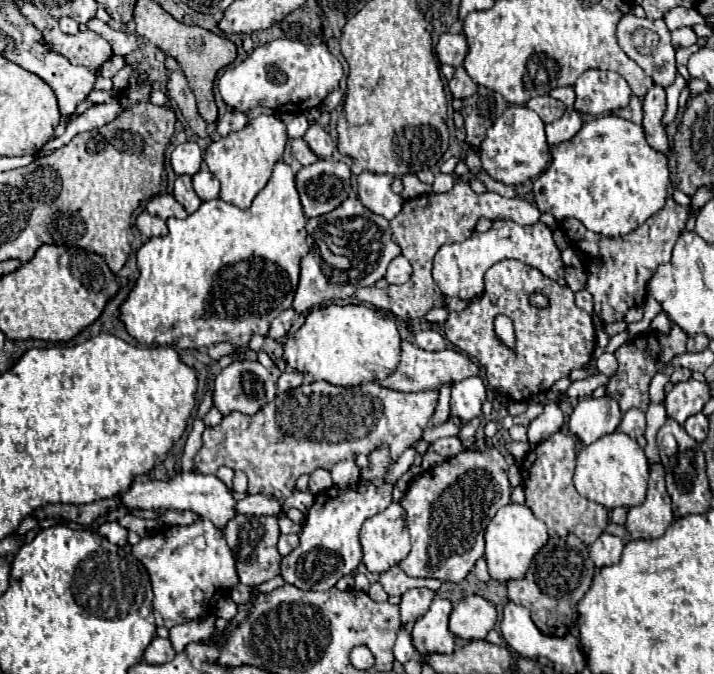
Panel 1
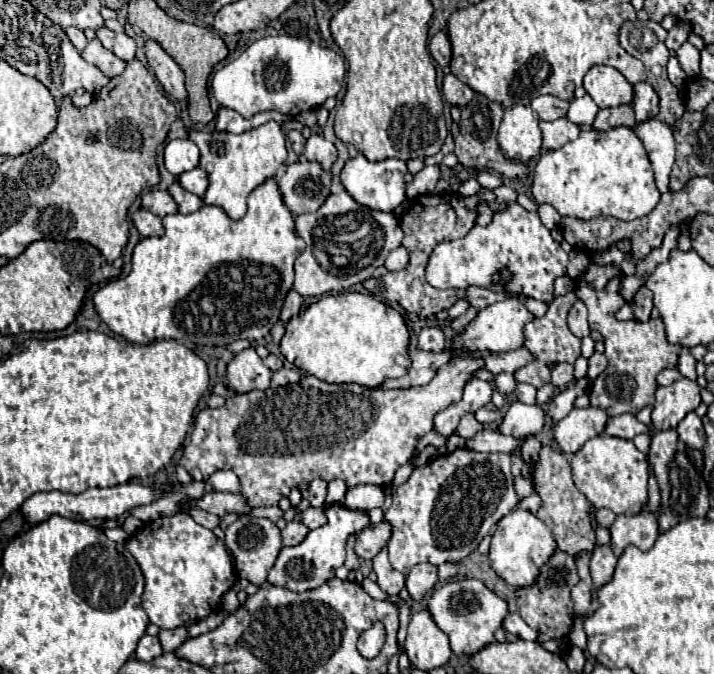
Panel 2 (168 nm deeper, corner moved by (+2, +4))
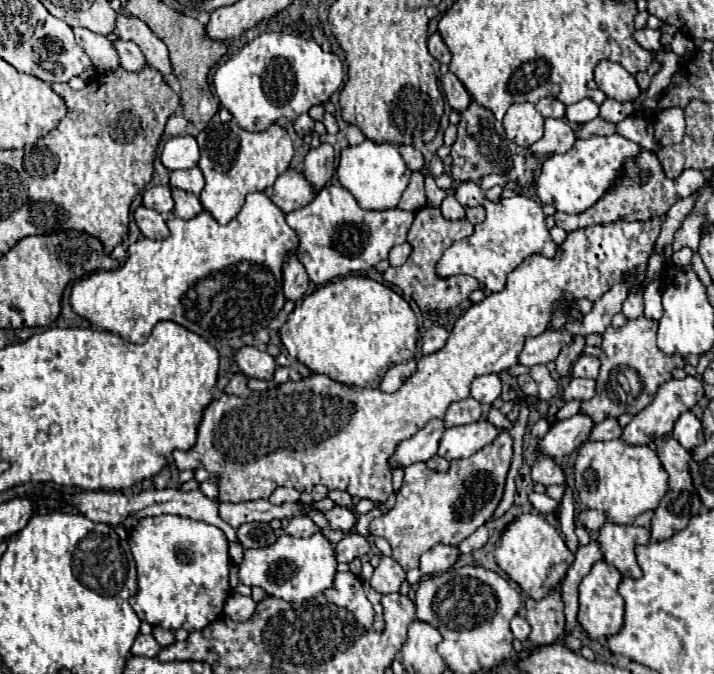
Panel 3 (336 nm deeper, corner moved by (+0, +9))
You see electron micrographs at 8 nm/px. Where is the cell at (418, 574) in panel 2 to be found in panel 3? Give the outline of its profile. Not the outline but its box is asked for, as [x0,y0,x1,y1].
[420,543,460,575]

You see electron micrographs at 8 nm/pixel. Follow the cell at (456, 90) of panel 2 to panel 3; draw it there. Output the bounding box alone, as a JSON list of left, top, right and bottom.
[440,73,470,113]

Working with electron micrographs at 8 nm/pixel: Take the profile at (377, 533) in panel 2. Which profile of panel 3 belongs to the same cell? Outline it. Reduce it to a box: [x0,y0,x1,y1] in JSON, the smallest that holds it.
[334,533,370,563]

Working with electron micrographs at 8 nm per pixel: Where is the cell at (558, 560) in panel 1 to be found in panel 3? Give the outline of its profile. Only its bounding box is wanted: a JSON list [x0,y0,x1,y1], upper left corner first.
[526,591,564,645]

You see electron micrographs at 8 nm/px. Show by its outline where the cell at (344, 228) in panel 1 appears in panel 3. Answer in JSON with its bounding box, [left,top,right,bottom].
[286,185,414,285]

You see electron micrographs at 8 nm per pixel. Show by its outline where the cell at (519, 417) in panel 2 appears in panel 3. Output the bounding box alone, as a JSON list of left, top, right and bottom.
[438,419,500,461]

